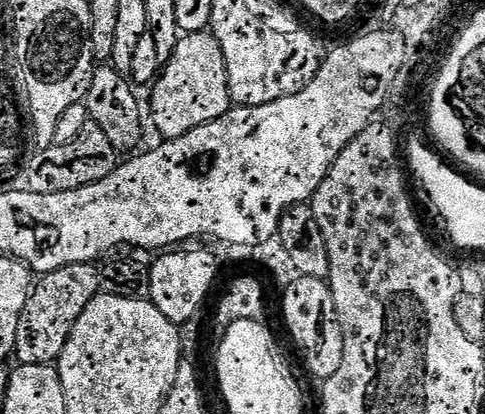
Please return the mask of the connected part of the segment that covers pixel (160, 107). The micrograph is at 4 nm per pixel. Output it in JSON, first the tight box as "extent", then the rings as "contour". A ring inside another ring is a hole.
{"extent":[147,30,231,141],"contour":[[[208,30],[190,31],[182,34],[175,45],[175,51],[168,63],[160,70],[161,76],[153,87],[153,100],[147,107],[153,110],[153,123],[165,141],[172,141],[191,133],[191,129],[199,129],[199,125],[207,125],[231,110],[229,82],[227,81],[227,65],[223,61],[223,49],[219,49],[219,41]]]}

